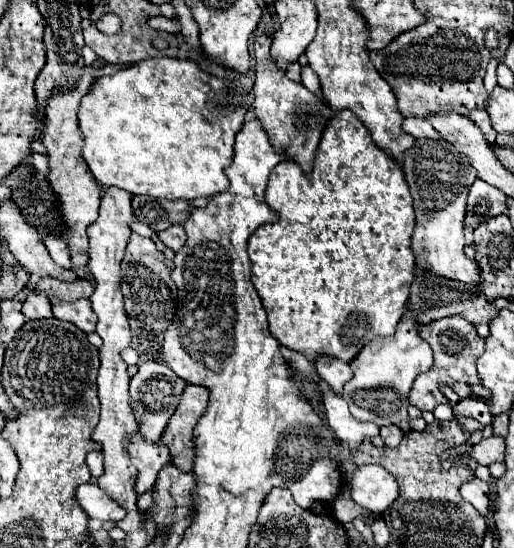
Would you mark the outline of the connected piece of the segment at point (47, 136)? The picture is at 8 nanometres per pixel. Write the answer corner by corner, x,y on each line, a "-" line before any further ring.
98,59
92,65
84,65
82,67
82,77
74,87
56,87
54,95
48,99
46,105
46,129
42,131
40,139
48,149
48,159
50,159
50,185
54,187
54,191
60,197
62,203
62,217
66,219
68,231
66,231
66,243
70,247
70,255
72,255
72,263
76,267
86,267
88,265
88,235
86,235
86,227
90,223
94,223
94,219
98,217
98,207
100,207
100,197
102,197
102,187
100,183
94,179
92,171
88,169
88,165
84,163
82,157
82,131
78,125
78,107
82,97
90,91
90,87
94,85
96,77
94,73
104,67
106,61

